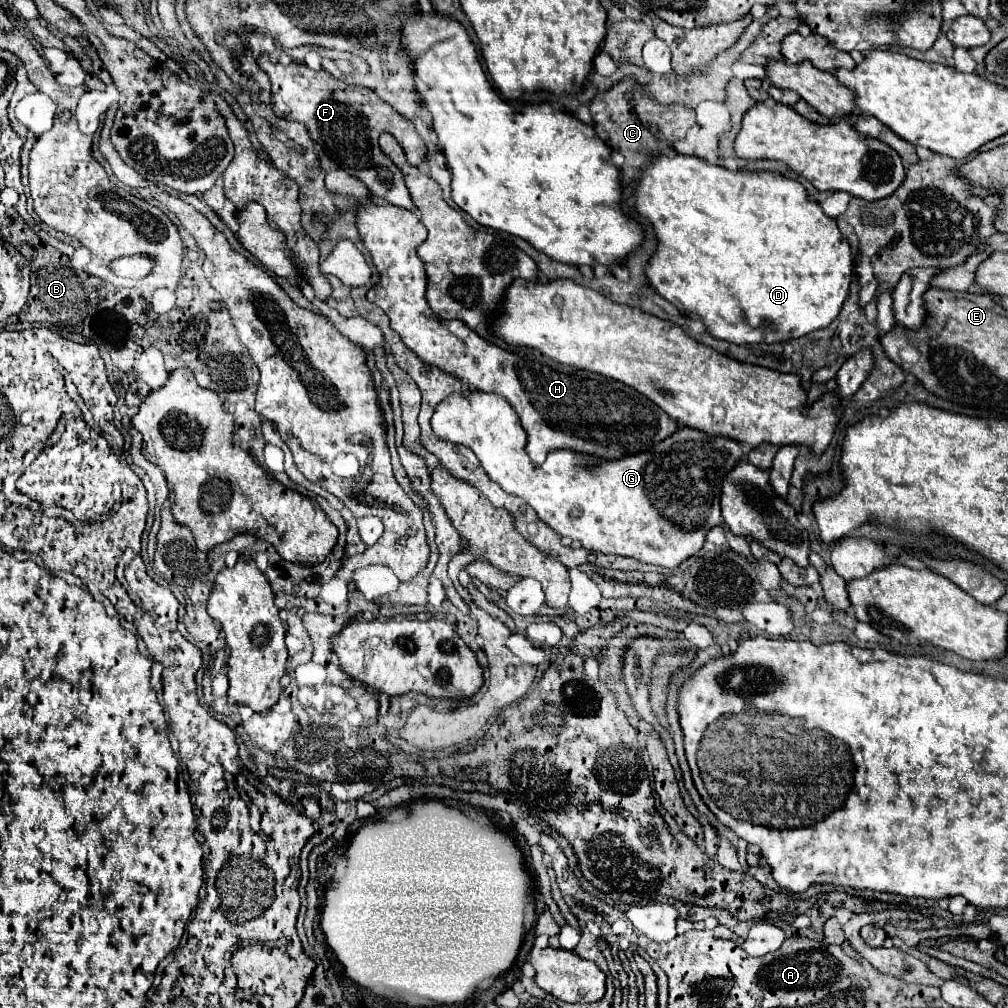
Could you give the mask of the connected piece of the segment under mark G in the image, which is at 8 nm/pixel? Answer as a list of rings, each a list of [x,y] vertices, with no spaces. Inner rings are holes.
[[[481,390],[449,394],[437,406],[431,426],[441,440],[471,448],[487,476],[507,494],[519,496],[523,502],[527,502],[537,512],[539,520],[555,530],[561,538],[577,542],[589,552],[627,556],[663,568],[677,568],[683,560],[701,550],[707,530],[721,522],[719,498],[723,478],[737,466],[739,460],[745,458],[745,446],[733,438],[709,436],[701,430],[679,426],[675,434],[661,440],[651,450],[635,456],[597,460],[597,464],[587,466],[589,456],[573,450],[551,450],[545,464],[535,468],[523,450],[523,428],[509,402],[497,394],[485,394]]]

